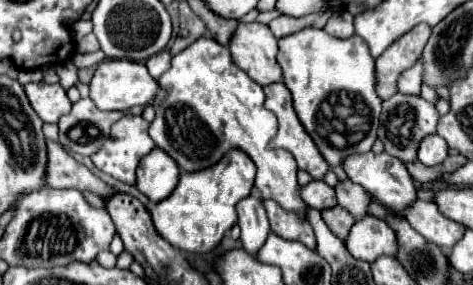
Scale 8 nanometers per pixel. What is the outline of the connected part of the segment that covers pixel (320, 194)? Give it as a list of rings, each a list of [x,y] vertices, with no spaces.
[[[309,181],[307,185],[301,187],[301,197],[303,201],[313,207],[313,209],[329,209],[337,205],[337,195],[335,189],[329,187],[325,181]]]

